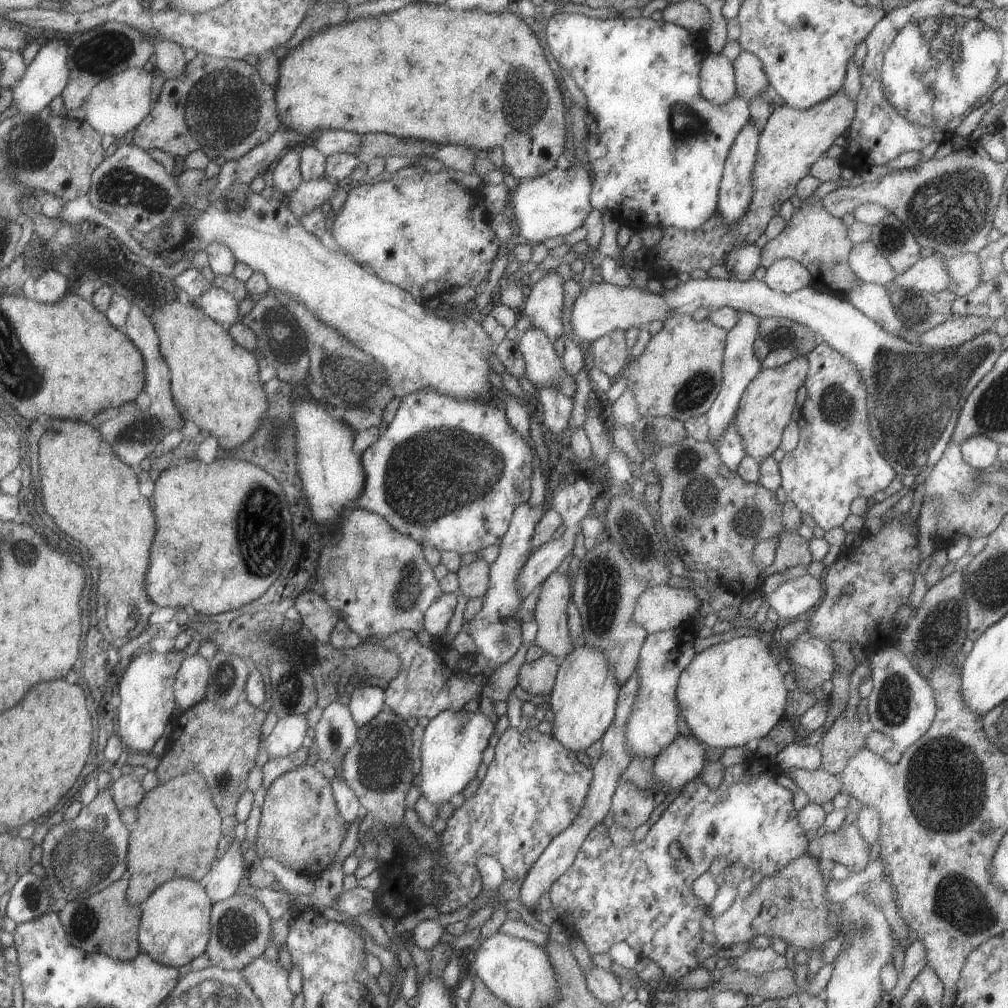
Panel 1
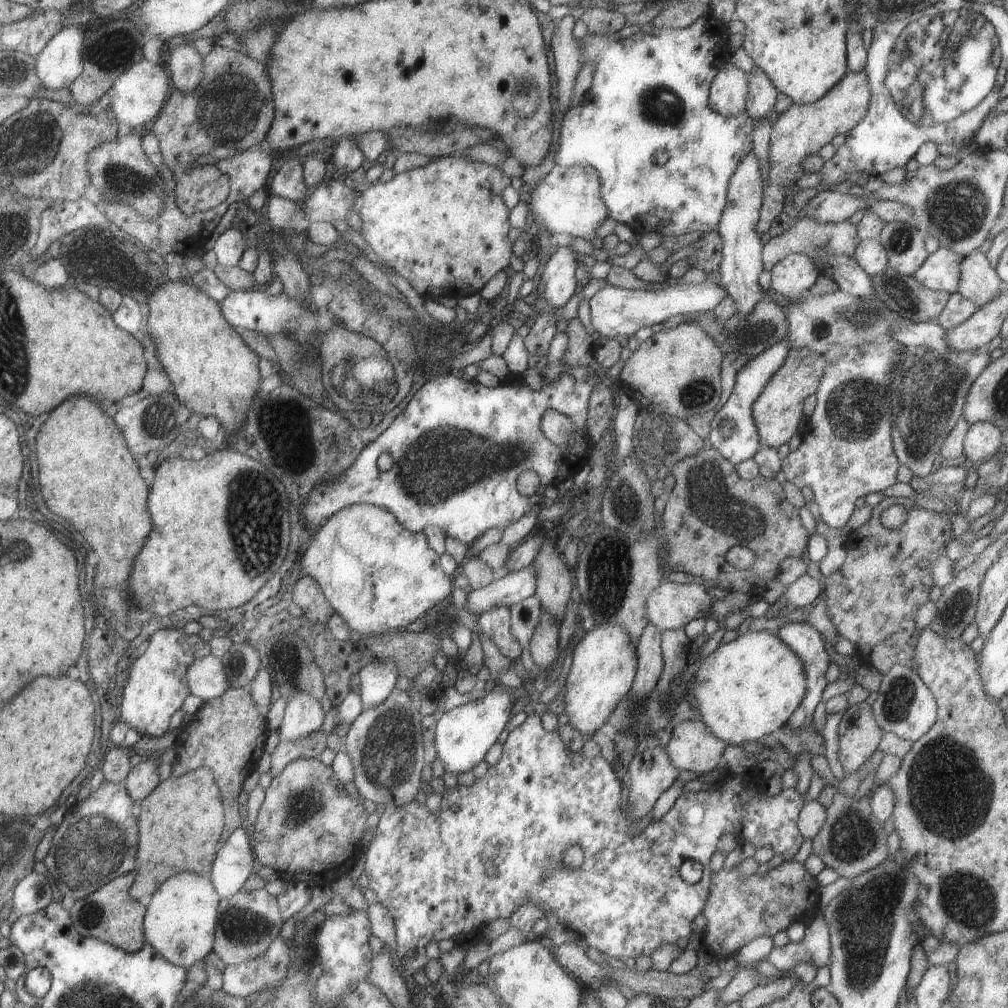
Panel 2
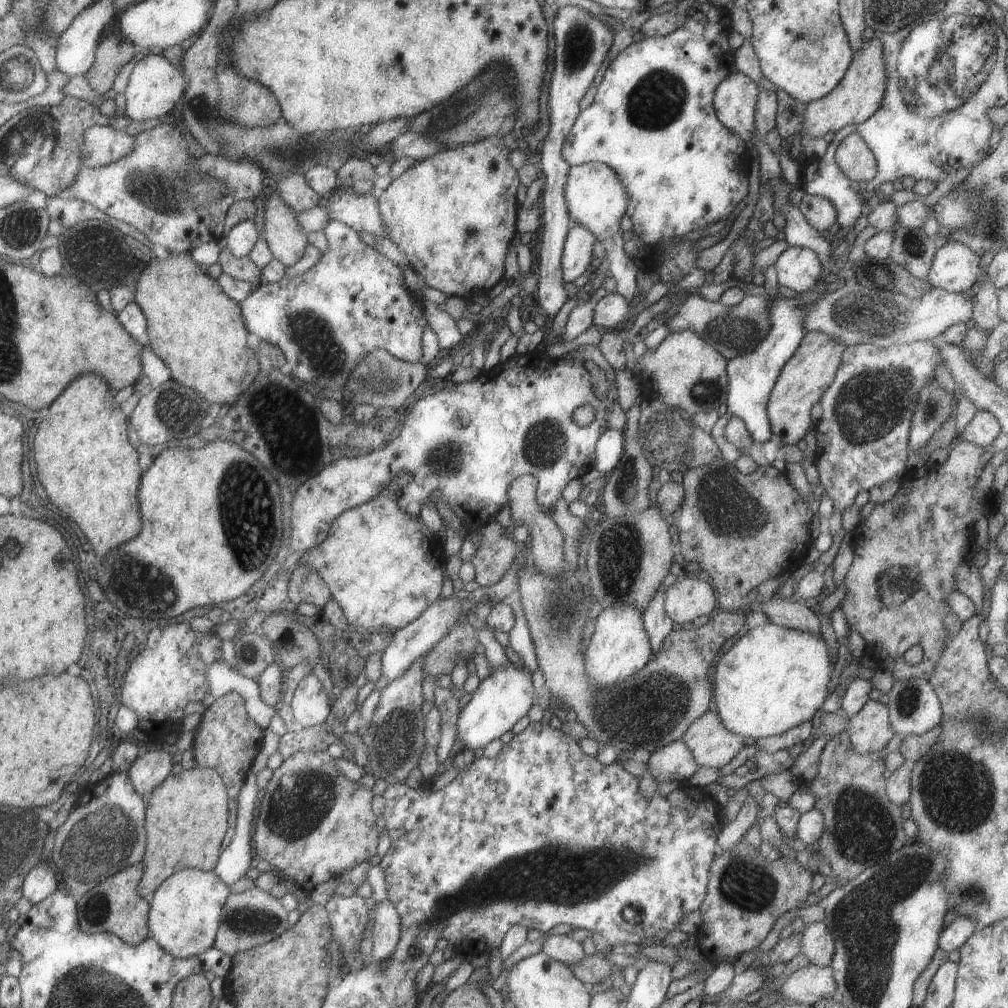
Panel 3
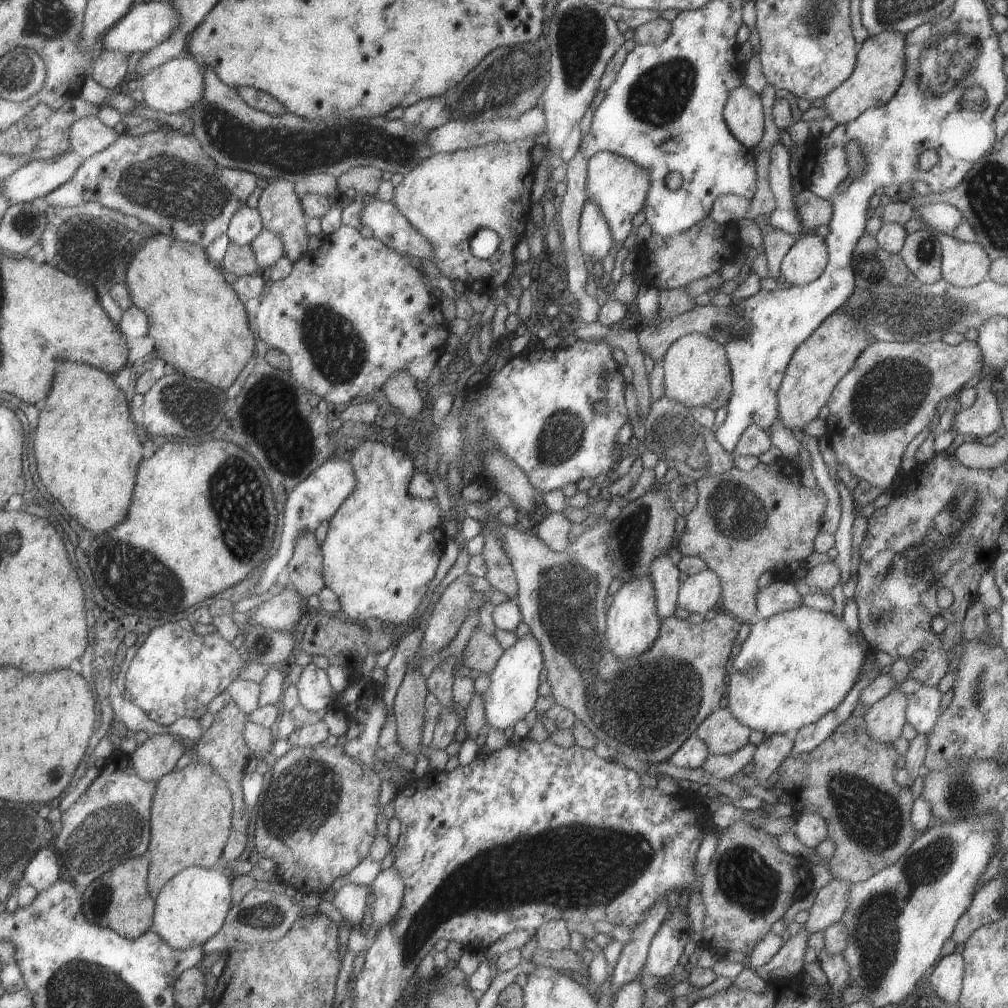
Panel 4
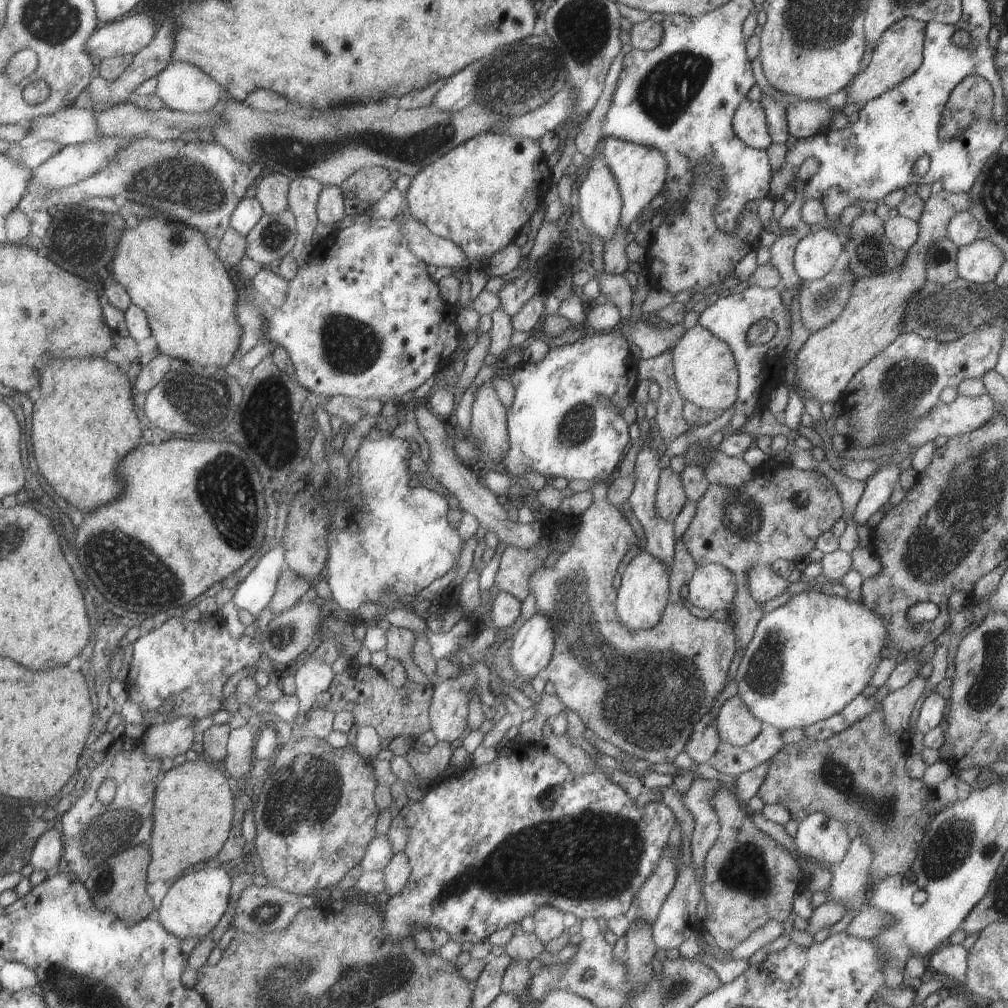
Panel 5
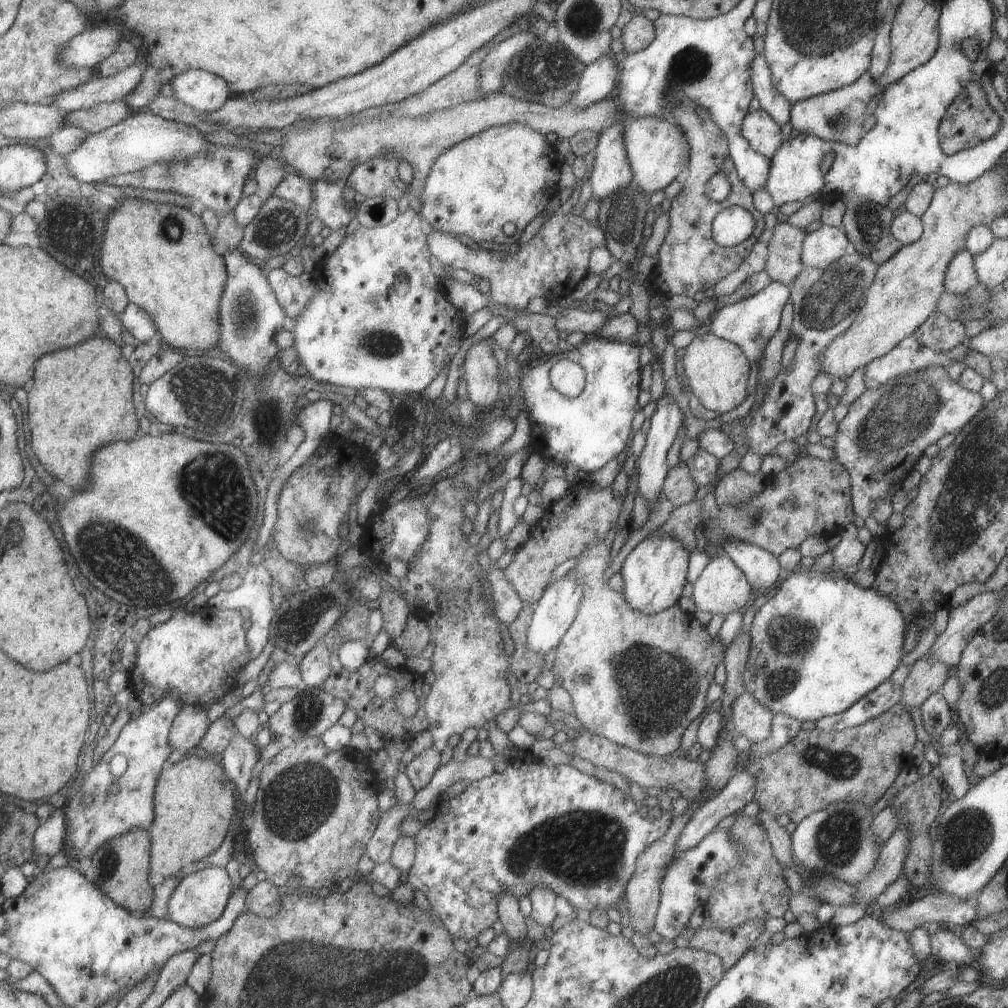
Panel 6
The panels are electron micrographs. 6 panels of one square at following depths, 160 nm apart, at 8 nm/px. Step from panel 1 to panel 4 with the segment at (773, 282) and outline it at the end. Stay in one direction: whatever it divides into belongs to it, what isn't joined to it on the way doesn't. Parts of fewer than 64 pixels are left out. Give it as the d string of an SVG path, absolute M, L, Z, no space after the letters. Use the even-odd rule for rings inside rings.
M818 235L802 236L784 254L780 274L790 285L807 285L815 280L828 261L824 238Z

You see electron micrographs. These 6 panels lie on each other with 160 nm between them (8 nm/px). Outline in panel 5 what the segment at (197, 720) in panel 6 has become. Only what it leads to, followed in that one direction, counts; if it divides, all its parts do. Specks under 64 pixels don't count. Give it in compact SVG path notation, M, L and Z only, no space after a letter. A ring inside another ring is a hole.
M181 715L165 723L145 726L141 742L146 755L162 760L165 757L175 758L179 754L185 754L197 738L194 722L191 717Z

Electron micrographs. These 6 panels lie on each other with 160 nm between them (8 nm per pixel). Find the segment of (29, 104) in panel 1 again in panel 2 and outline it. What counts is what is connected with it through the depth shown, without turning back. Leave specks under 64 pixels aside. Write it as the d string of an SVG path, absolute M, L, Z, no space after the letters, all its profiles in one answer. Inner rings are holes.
M69 25L56 34L45 47L45 50L37 57L38 75L45 89L59 90L70 88L73 81L79 78L84 71L84 50L86 47L85 25Z

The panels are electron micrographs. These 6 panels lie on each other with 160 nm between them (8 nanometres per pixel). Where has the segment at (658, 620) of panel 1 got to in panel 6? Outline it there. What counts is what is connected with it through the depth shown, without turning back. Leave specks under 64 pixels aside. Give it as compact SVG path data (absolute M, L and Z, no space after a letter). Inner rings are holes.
M725 554L713 555L692 583L692 599L698 610L725 616L733 611L744 611L750 604L753 590L741 569Z

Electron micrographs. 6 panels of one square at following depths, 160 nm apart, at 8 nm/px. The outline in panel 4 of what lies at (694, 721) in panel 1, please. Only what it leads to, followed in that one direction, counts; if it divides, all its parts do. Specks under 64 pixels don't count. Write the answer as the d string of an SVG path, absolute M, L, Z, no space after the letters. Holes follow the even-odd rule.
M799 605L786 611L775 613L767 618L757 618L749 625L749 633L745 641L740 646L739 653L733 660L726 676L726 692L723 704L729 707L735 720L741 721L741 724L748 726L751 730L760 730L767 735L779 735L781 733L793 734L799 728L817 722L824 714L833 711L839 703L845 698L845 695L855 684L857 676L861 672L861 666L865 658L872 656L869 644L864 640L863 636L852 633L844 623L841 617L833 615L831 612L819 611L810 606Z

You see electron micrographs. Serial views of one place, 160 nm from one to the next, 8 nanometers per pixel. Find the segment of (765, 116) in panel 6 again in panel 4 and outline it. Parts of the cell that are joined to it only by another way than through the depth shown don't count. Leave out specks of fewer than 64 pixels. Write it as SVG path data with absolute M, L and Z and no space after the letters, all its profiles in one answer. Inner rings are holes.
M739 85L729 92L722 115L729 132L744 146L753 149L764 135L764 112L760 96Z

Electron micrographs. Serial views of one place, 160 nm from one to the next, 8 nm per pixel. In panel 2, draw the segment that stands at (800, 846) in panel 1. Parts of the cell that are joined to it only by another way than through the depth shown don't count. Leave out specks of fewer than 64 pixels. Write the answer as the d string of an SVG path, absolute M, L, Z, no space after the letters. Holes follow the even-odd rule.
M535 714L527 715L527 718L521 724L509 730L502 745L501 757L495 765L487 767L481 778L475 778L473 784L457 784L454 787L445 787L440 796L439 807L435 811L429 813L425 804L419 804L415 799L402 805L396 805L393 801L389 801L379 807L379 820L375 827L376 837L373 838L369 848L363 852L361 858L364 863L363 873L368 878L367 888L375 892L377 902L383 904L393 917L396 940L395 954L398 956L398 964L402 967L402 979L410 994L412 994L410 989L415 983L412 974L419 968L424 968L428 961L424 952L428 942L438 942L441 939L450 938L457 946L473 946L473 944L484 939L481 933L487 924L493 922L493 920L507 920L513 914L513 911L516 911L523 903L538 905L544 912L544 916L545 913L552 913L559 923L579 933L579 936L584 938L588 946L604 952L607 957L613 956L624 960L635 958L640 954L650 955L651 951L657 948L661 942L670 942L678 946L679 950L683 952L688 936L692 932L691 920L702 912L708 897L712 873L709 866L710 858L713 853L717 852L715 843L719 836L729 832L735 836L739 844L753 845L756 850L765 844L769 844L773 848L774 854L780 854L784 860L791 860L792 856L799 850L801 842L803 842L801 833L796 827L799 811L805 803L800 792L795 788L783 789L772 797L765 792L759 798L753 798L750 790L747 790L747 786L743 786L742 776L738 774L733 774L732 778L725 777L725 780L721 782L721 788L712 788L711 792L681 793L673 806L663 816L651 820L640 832L633 831L629 827L630 820L622 817L619 813L619 792L621 792L623 784L612 765L609 765L601 756L588 759L581 752L572 752L565 747L556 731L547 731L541 727L539 718ZM569 845L577 845L582 850L584 861L578 867L566 867L562 861L564 850ZM686 859L696 860L702 866L701 878L693 884L689 884L679 877L679 866ZM489 860L494 864L496 872L494 875L486 873L484 864ZM470 931L474 933L474 936L468 939ZM410 950L415 952L413 959L406 957Z

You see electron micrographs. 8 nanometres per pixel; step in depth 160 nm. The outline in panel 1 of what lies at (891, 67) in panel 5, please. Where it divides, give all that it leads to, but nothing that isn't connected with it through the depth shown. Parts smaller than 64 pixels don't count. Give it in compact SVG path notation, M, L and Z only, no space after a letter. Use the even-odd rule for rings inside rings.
M841 89L805 110L797 110L785 104L776 106L758 134L757 154L752 172L754 191L743 219L735 225L726 225L715 211L713 216L692 231L675 227L661 228L661 240L648 249L643 270L648 272L651 279L660 282L677 273L689 274L695 268L706 272L711 266L724 265L727 252L753 244L763 234L767 222L777 215L783 202L794 194L795 184L809 172L813 162L825 154L831 145L841 140L843 132L848 130L853 120L855 109L855 100Z

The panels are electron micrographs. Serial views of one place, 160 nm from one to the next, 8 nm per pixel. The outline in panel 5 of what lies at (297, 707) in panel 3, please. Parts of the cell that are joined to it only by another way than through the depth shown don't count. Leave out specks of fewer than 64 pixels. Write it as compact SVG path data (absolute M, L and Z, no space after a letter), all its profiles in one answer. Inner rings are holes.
M304 656L305 662L293 671L296 691L294 695L305 702L314 704L316 696L327 690L334 672L331 665L313 657Z

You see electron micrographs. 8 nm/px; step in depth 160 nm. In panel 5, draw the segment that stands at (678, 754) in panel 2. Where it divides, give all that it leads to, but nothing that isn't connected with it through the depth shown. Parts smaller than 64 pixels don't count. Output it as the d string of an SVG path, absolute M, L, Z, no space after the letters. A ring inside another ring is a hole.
M739 695L723 702L713 725L721 741L733 746L743 746L751 742L760 733L762 722L749 712Z

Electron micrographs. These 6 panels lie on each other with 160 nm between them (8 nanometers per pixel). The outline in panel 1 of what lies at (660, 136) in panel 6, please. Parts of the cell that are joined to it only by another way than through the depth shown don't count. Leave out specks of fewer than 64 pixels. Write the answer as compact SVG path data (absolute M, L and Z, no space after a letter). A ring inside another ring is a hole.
M579 160L571 162L565 170L553 167L545 175L525 182L521 180L513 194L509 195L508 205L514 212L517 225L517 240L530 244L541 243L553 236L567 236L584 223L593 210L590 205L591 182L590 169Z

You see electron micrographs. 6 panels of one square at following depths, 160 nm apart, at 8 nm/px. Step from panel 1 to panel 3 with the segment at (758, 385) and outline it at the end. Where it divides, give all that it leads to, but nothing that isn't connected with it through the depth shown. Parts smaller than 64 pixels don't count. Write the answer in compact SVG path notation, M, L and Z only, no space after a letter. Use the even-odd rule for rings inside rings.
M823 331L805 333L795 352L781 367L768 398L766 413L774 439L781 440L781 444L795 445L805 436L811 426L809 410L833 382L845 347L841 341Z

